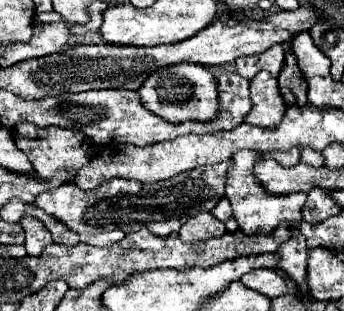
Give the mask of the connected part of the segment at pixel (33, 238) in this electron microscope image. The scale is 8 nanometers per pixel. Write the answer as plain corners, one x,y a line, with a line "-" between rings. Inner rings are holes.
24,215
20,219
20,225
26,233
26,241
24,241
24,247
26,247
26,253
28,255
40,255
40,251
44,251
44,247
48,243
52,243
52,237
50,237
50,231
44,227
44,223
36,217
30,217
30,215

